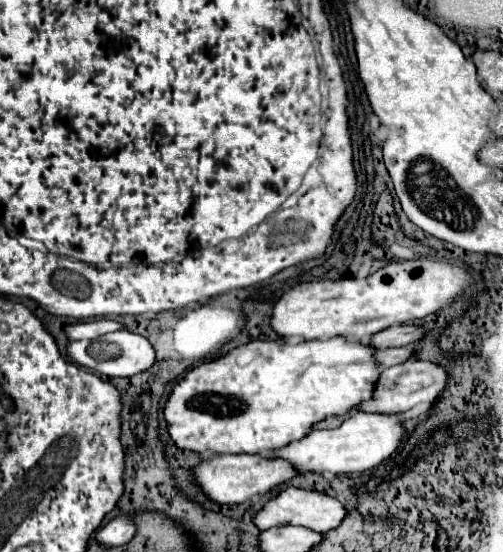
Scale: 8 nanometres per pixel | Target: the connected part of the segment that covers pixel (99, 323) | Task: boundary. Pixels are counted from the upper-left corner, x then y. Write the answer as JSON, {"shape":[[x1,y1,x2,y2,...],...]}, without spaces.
{"shape":[[96,319,96,321,82,321,82,323,68,323,64,325,64,333,68,339,94,339,110,331,118,331,120,323,110,319]]}

